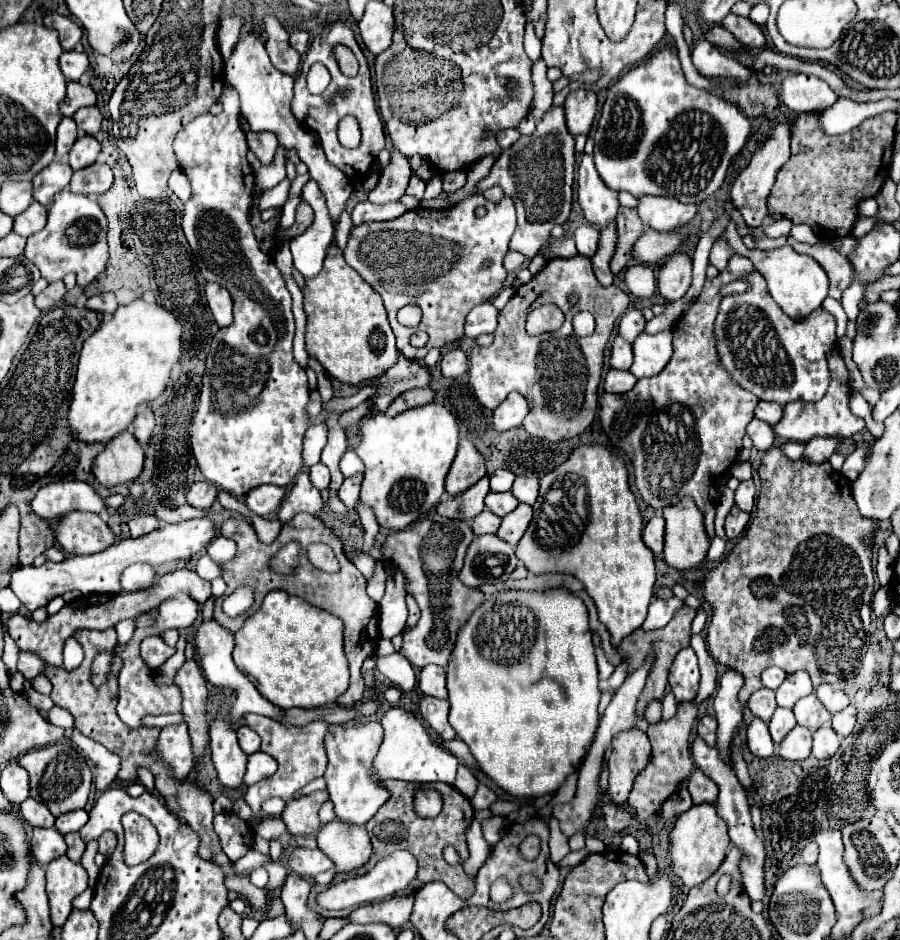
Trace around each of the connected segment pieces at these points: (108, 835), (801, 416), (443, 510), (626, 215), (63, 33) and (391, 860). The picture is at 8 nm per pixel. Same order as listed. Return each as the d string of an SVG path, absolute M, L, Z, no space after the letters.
M104 832L100 838L98 838L98 852L106 858L110 858L110 854L114 852L114 846L116 846L116 834L114 832Z
M830 350L828 352L828 364L830 364L832 382L830 382L830 388L828 388L826 396L818 402L790 402L790 404L786 404L782 422L778 422L774 426L774 432L780 438L806 444L810 438L816 438L816 436L850 438L850 436L854 436L856 432L860 432L864 428L864 420L854 416L852 410L850 410L850 392L852 392L852 388L850 388L848 370L846 370L846 364L844 364L842 356L836 350Z
M482 478L474 486L470 486L466 492L462 492L460 496L442 498L442 502L438 504L436 512L440 516L444 516L444 518L468 522L468 520L476 518L484 510L484 496L488 492L490 492L488 478Z
M620 208L618 210L618 218L616 218L616 232L618 232L618 242L616 242L616 250L614 256L610 260L610 268L612 274L618 276L618 272L628 264L628 260L632 258L632 246L638 240L638 236L644 232L644 224L638 218L634 208Z
M56 12L44 16L44 26L50 26L50 28L58 30L60 44L62 44L64 50L74 50L74 46L82 38L82 28L76 22L72 22L70 18L66 18L62 14L56 14Z
M398 850L398 852L382 858L366 874L346 878L346 880L342 880L338 884L328 886L324 892L320 892L316 896L316 902L326 910L344 910L344 908L356 908L356 906L362 906L362 904L368 904L368 902L378 902L378 900L384 900L388 896L404 892L406 886L410 884L410 880L416 876L416 870L418 870L416 858L406 850Z

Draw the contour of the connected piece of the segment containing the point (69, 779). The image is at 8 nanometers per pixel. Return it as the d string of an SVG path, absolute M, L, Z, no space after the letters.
M58 742L52 746L30 750L18 760L18 764L26 768L30 774L30 796L46 804L54 816L86 806L92 788L92 770L88 768L86 758L68 742Z

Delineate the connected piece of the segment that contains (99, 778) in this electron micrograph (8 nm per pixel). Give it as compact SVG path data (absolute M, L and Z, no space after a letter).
M74 730L72 734L72 740L74 744L78 744L86 754L88 758L92 760L94 764L94 782L96 782L96 788L102 792L106 790L114 780L116 780L116 774L120 770L120 758L114 756L112 752L108 752L104 746L96 744L94 740L90 738L82 738L82 734L78 734L78 730Z

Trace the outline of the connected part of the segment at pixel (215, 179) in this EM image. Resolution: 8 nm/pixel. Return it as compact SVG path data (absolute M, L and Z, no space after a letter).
M230 88L226 94L222 94L220 102L224 104L224 109L218 116L203 114L192 120L176 134L173 148L176 162L192 186L192 198L186 202L182 216L184 236L196 256L200 274L208 282L218 282L220 286L224 286L234 300L234 322L226 328L220 328L212 338L210 356L206 360L200 404L190 428L190 448L200 472L206 476L208 482L212 482L220 490L226 490L242 498L244 494L248 494L250 490L262 484L290 486L304 466L302 440L306 430L310 426L324 424L330 412L342 414L348 408L356 408L374 390L362 388L354 396L333 398L320 412L320 416L316 416L316 420L308 416L306 410L310 402L308 376L292 356L292 338L294 338L292 298L270 254L264 254L260 250L258 240L254 236L254 228L250 224L250 210L254 206L254 170L246 160L248 144L238 120L240 102L236 90Z

